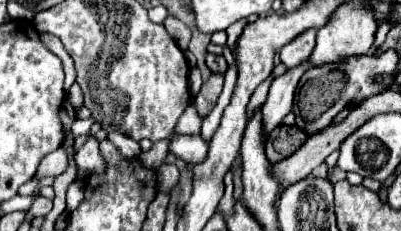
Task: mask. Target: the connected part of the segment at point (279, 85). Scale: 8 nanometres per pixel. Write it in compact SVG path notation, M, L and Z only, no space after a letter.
M308 60L300 62L298 66L290 68L286 74L274 78L272 86L270 86L270 92L268 92L268 98L266 102L262 104L262 114L264 114L264 128L268 132L272 132L276 126L282 124L284 116L288 112L292 112L292 106L294 106L294 94L296 94L296 86L298 86L298 80L302 78L302 74L306 70L310 70L312 64Z

